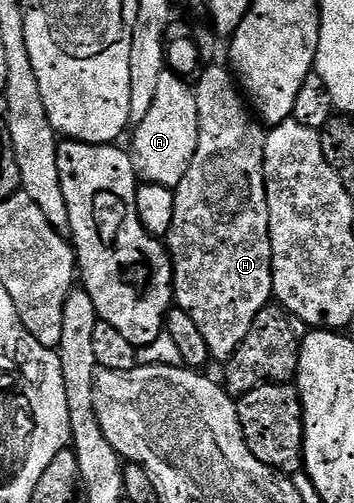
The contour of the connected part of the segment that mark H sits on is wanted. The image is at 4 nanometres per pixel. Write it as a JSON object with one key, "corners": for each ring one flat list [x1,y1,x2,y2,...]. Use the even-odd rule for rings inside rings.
{"corners":[[210,63,201,70,196,84,193,86,196,95,196,111,198,112,198,126,200,135,196,143,196,155,192,155,192,167,188,167,188,175,184,175,182,182,174,189,176,212,172,214,172,227,164,238,164,244,170,255,170,262,174,265,174,299,177,308,188,311,189,317,200,327,204,340,208,342,208,351,215,362,225,363,233,357,234,352,244,343,244,335,252,331,252,323,256,315,265,305,271,304,274,295,272,283,272,243,270,242,270,220,268,219,268,199,266,198,266,184,264,183,264,143,267,130,256,120,255,114,248,108,244,94,233,72,225,64]]}

